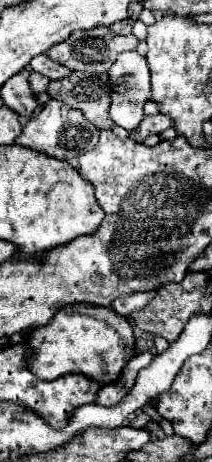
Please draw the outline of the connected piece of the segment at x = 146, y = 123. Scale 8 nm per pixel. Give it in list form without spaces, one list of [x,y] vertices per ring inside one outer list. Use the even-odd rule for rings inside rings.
[[[157,113],[157,115],[145,115],[145,119],[139,123],[139,127],[133,133],[129,133],[129,137],[133,135],[135,141],[143,141],[147,135],[153,135],[153,133],[159,135],[165,129],[169,129],[171,125],[173,123],[171,123],[171,119],[167,115],[161,115],[161,113]]]

